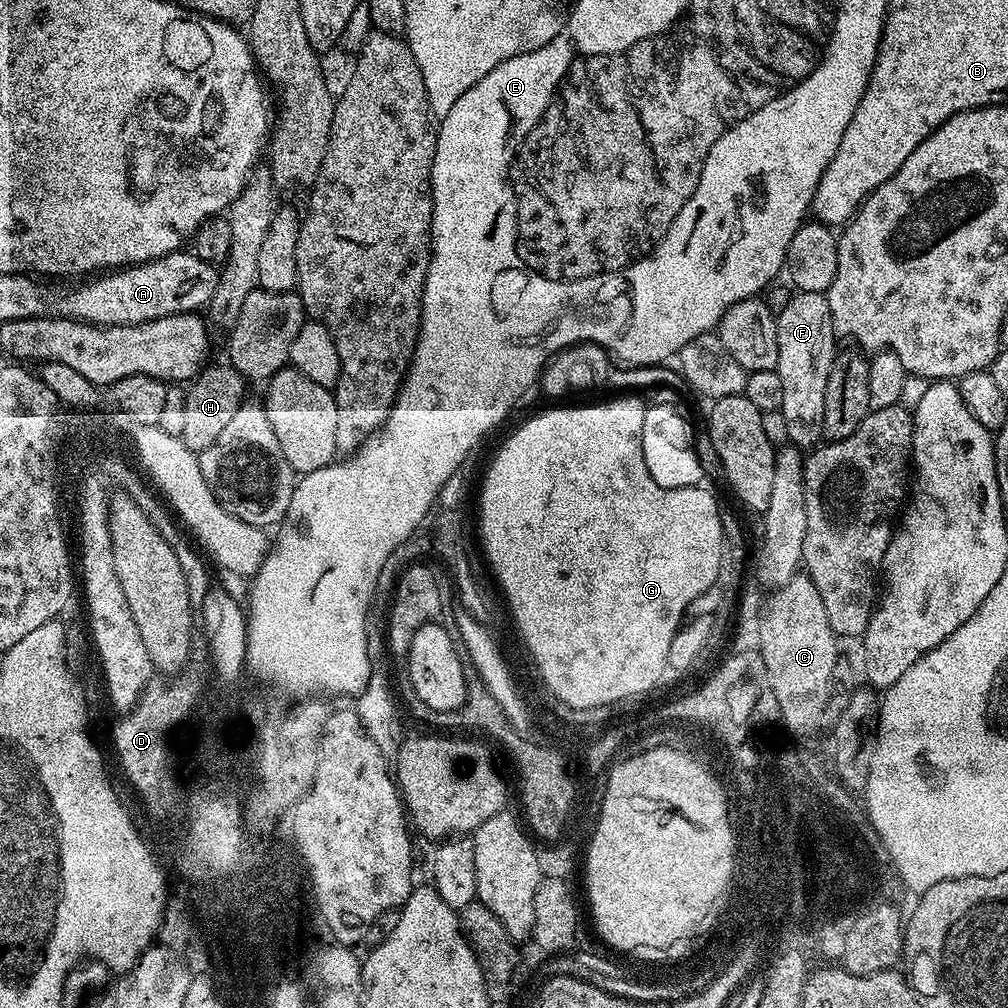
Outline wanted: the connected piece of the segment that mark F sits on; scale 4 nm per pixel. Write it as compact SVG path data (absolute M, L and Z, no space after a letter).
M797 291L777 315L777 372L782 381L783 402L780 411L786 418L789 441L801 450L815 447L823 437L826 382L829 381L833 358L838 351L838 337L830 316L828 297L820 292Z

